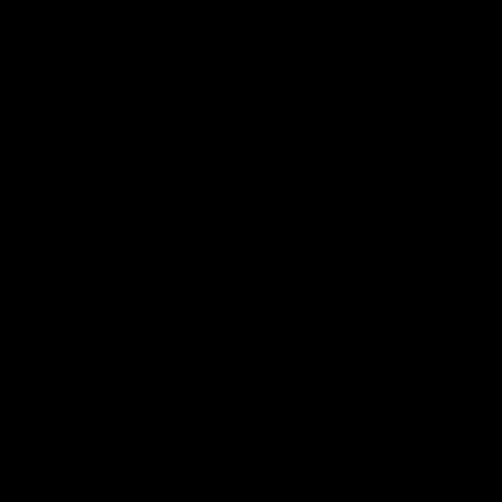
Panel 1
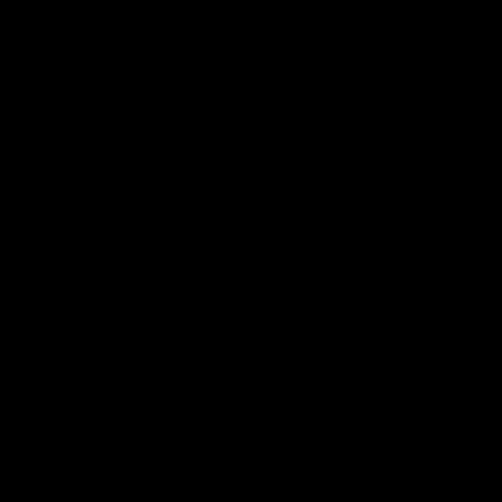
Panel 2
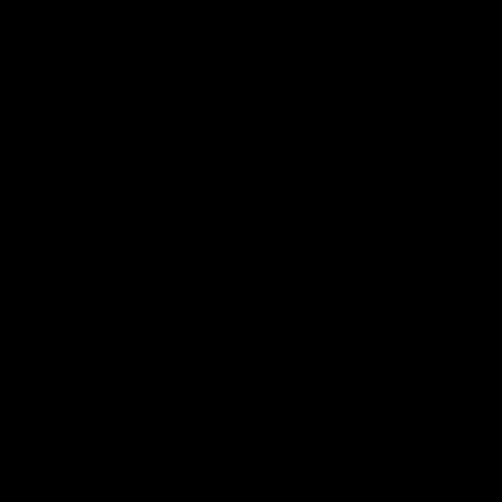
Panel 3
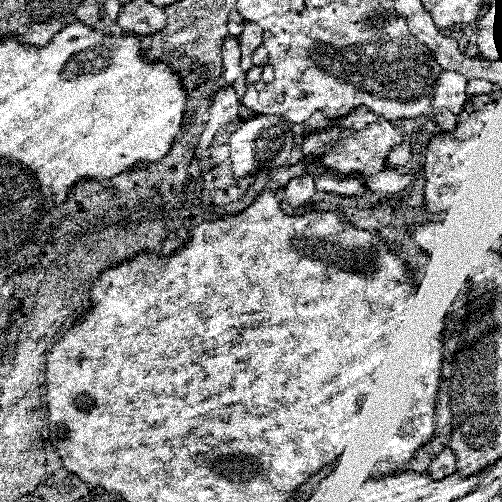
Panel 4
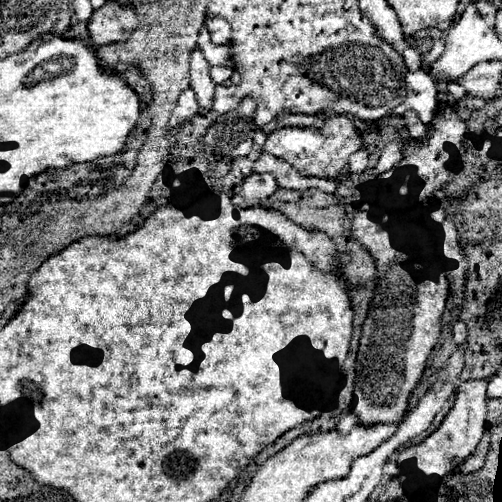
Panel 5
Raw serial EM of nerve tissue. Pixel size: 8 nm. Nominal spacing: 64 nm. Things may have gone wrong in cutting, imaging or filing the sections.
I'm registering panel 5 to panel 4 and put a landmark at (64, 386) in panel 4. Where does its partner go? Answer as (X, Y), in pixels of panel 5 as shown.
(13, 376)

